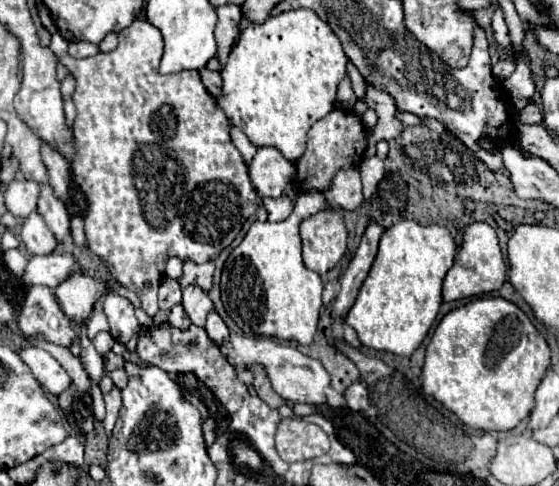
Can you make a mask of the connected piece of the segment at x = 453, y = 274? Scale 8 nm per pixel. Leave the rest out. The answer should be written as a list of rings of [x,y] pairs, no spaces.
[[[471,221],[471,223],[463,225],[461,245],[459,245],[459,253],[455,257],[455,265],[447,271],[447,277],[443,281],[443,299],[455,301],[455,299],[463,299],[463,297],[497,291],[505,283],[505,277],[507,277],[507,265],[503,261],[499,239],[497,239],[497,233],[493,231],[493,227],[483,221]]]

